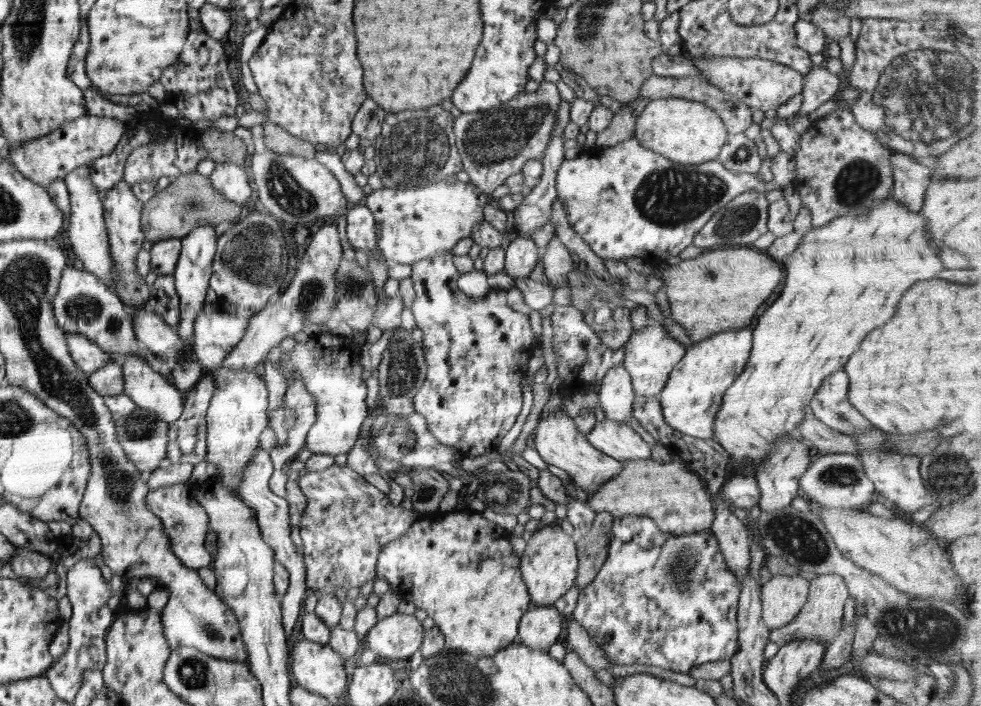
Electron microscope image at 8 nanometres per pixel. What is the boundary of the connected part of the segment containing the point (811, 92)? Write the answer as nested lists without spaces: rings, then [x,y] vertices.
[[[814,66],[810,72],[803,76],[803,80],[803,92],[801,94],[803,103],[798,114],[791,121],[788,121],[787,124],[790,128],[793,128],[794,124],[802,117],[814,112],[818,106],[831,101],[836,92],[840,91],[840,78],[824,66]]]

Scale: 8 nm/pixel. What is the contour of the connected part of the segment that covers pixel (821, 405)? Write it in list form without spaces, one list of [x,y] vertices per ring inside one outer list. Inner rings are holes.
[[[846,372],[829,374],[814,393],[810,411],[824,425],[838,430],[850,438],[865,433],[870,422],[848,400],[848,376]]]

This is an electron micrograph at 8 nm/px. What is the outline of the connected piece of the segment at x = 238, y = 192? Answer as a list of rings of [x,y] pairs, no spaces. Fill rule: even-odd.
[[[232,161],[216,163],[209,176],[212,187],[228,201],[246,204],[252,195],[252,184],[244,166]]]

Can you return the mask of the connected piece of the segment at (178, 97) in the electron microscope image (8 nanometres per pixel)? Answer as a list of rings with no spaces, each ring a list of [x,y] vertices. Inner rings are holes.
[[[202,29],[190,30],[176,63],[164,69],[159,80],[166,91],[163,102],[174,104],[182,117],[192,122],[217,121],[222,116],[234,117],[237,112],[238,95],[227,64],[226,52],[221,41],[212,38]]]

